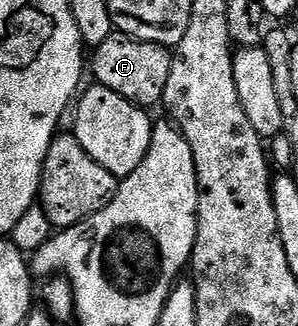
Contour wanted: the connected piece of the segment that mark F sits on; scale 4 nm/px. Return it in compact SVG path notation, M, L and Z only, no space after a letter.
M112 32L104 42L94 47L89 58L89 70L98 85L117 92L135 106L144 108L158 107L163 100L165 84L169 84L169 68L172 51L156 42L146 42L140 38L131 38L128 34Z

